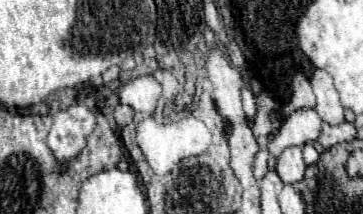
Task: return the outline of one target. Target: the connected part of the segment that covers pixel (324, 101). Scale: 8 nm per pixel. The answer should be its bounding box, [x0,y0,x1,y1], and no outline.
[311,70,345,126]

